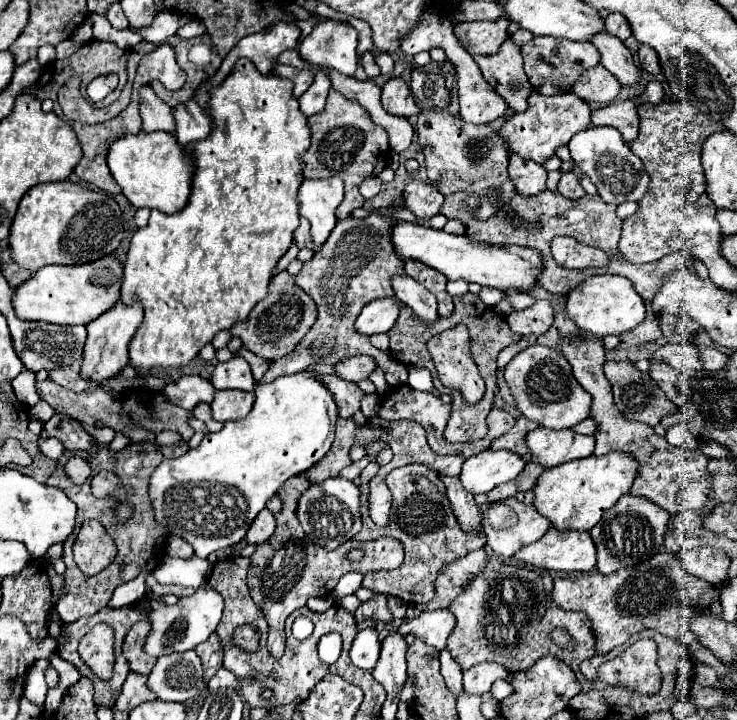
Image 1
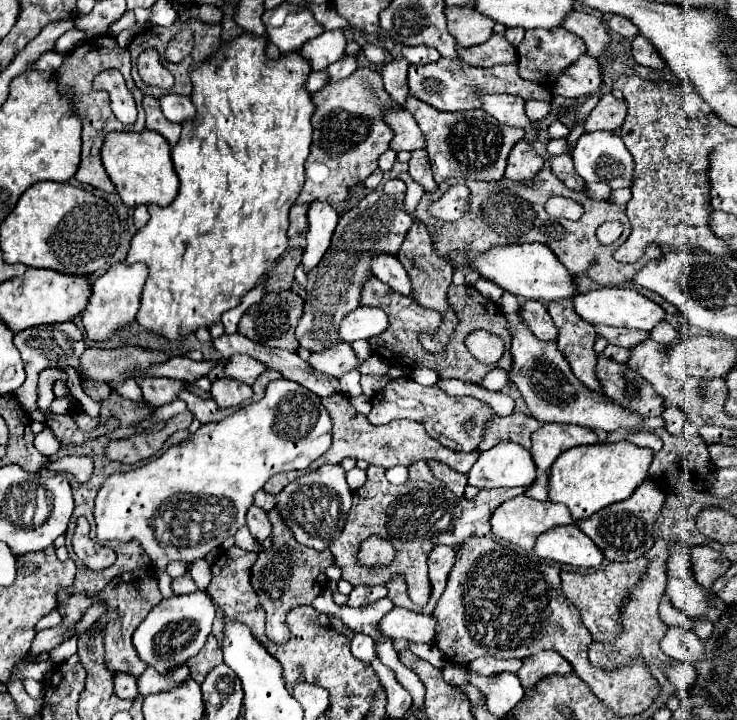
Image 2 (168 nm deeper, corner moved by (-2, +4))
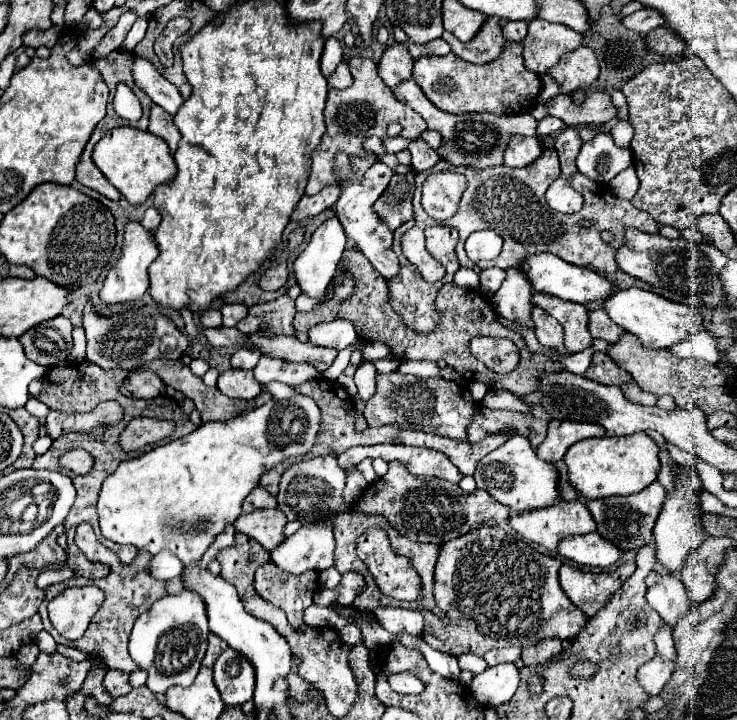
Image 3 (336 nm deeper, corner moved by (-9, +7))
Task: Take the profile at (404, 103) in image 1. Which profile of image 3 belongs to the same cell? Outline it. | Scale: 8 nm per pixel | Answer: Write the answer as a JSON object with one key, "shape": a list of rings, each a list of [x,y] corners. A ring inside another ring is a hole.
{"shape":[[[394,43],[384,51],[384,55],[378,63],[378,73],[390,89],[396,89],[400,83],[404,83],[412,77],[412,63],[414,63],[414,59],[410,57],[406,45]]]}

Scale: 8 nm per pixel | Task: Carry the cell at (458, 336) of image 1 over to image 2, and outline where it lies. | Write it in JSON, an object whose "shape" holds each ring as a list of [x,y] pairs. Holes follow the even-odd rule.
{"shape":[[[413,222],[413,226],[409,228],[409,234],[405,236],[399,252],[397,252],[397,258],[399,262],[403,264],[403,268],[407,270],[407,276],[411,280],[411,292],[413,292],[413,298],[425,306],[425,308],[431,308],[431,310],[437,310],[441,316],[443,316],[443,322],[441,326],[435,330],[435,334],[421,334],[420,342],[429,352],[437,352],[437,350],[443,350],[445,348],[445,342],[449,340],[449,334],[451,330],[454,330],[458,324],[458,318],[453,308],[445,302],[445,294],[447,294],[447,288],[451,284],[451,276],[453,276],[453,270],[449,268],[449,264],[445,264],[441,258],[433,256],[433,248],[431,248],[431,242],[429,242],[429,234],[427,234],[427,228],[425,224],[421,222]]]}

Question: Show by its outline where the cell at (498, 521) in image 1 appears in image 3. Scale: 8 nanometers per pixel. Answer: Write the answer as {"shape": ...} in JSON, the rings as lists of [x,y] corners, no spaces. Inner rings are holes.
{"shape":[[[560,501],[552,507],[542,507],[540,511],[522,511],[520,515],[510,515],[510,527],[516,533],[520,533],[524,539],[534,541],[550,551],[556,551],[558,541],[568,535],[582,535],[582,533],[596,531],[596,523],[582,501],[572,501],[572,503]]]}

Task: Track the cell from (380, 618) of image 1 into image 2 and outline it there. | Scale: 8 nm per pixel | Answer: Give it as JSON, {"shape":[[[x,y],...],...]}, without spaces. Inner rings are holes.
{"shape":[[[355,586],[353,592],[347,596],[347,606],[369,606],[387,596],[385,586]]]}

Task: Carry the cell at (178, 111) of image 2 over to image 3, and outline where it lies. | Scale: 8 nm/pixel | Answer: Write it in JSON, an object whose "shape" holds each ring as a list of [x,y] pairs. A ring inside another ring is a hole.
{"shape":[[[136,59],[134,61],[134,81],[138,87],[142,87],[146,91],[146,95],[156,103],[160,105],[164,111],[168,111],[170,115],[176,115],[180,105],[184,103],[180,91],[176,85],[172,85],[170,81],[166,81],[158,71],[156,67],[146,61],[146,59]]]}

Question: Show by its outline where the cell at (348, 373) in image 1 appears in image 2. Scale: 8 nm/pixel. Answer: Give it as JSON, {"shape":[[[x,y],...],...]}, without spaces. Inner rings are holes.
{"shape":[[[343,342],[343,344],[335,344],[335,346],[331,346],[327,350],[321,350],[321,352],[311,352],[307,364],[313,370],[319,370],[323,374],[339,378],[345,372],[357,368],[359,360],[357,360],[353,348]]]}

